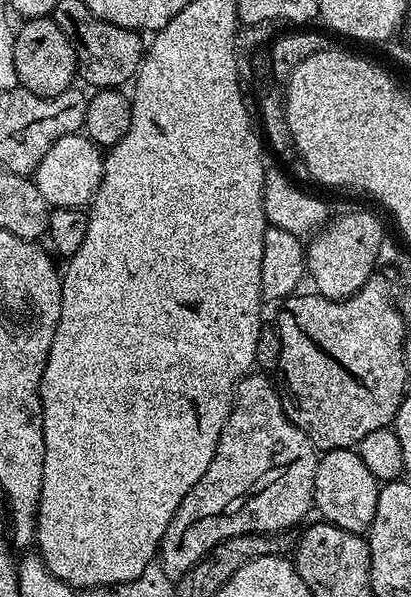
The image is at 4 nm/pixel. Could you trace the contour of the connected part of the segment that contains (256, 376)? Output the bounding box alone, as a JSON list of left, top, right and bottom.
[157,372,317,580]

